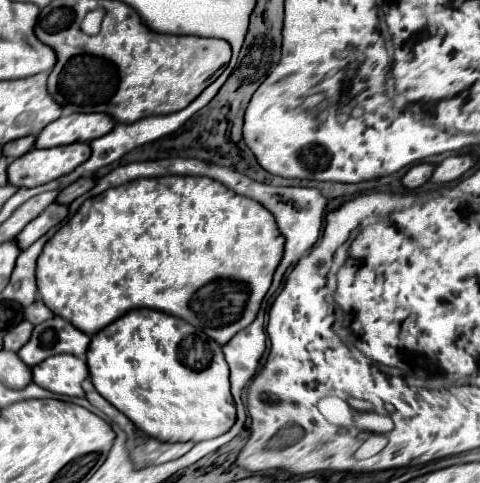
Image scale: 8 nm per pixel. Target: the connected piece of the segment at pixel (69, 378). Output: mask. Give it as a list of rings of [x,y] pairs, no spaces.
[[[61,354],[51,356],[49,360],[43,360],[33,368],[33,382],[41,384],[41,388],[47,388],[55,394],[65,396],[83,396],[81,382],[89,376],[85,360]]]

